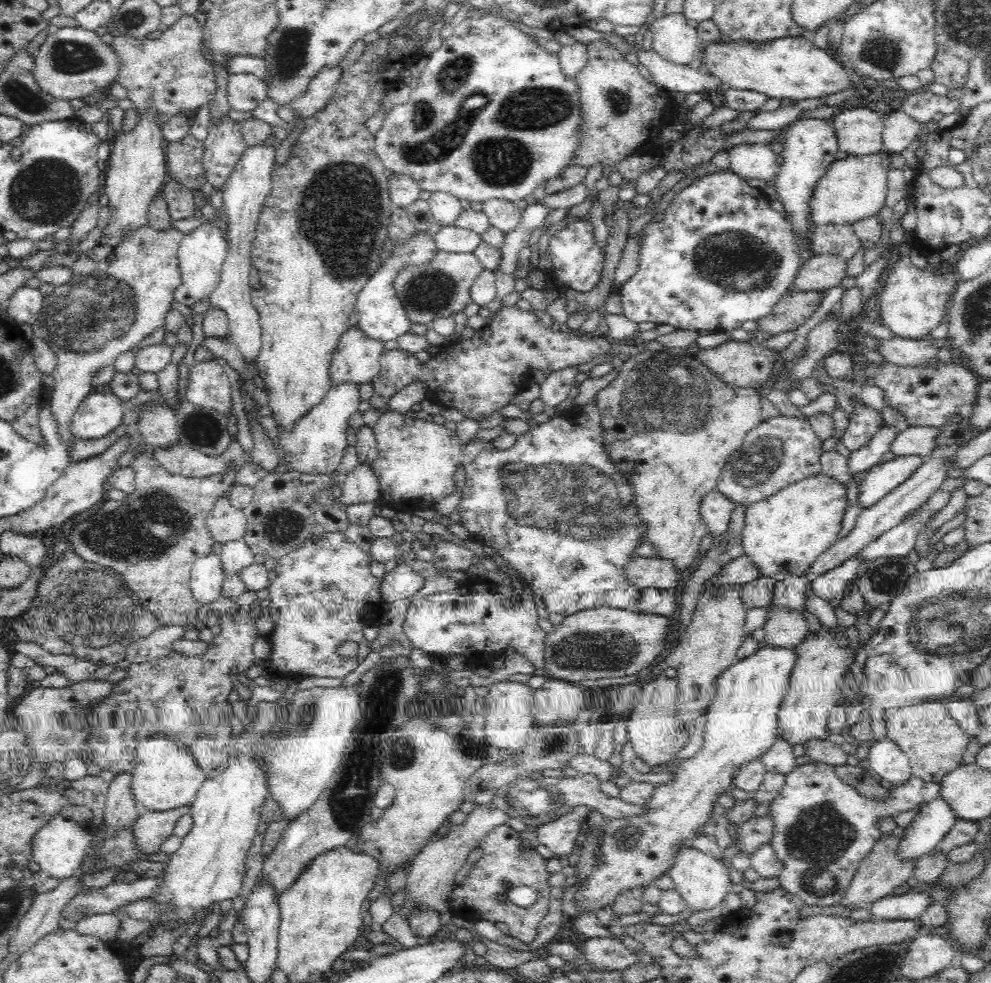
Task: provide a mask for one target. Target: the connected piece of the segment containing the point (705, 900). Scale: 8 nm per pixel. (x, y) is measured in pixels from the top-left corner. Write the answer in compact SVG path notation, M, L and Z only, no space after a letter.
M682 847L673 854L671 864L666 872L672 879L674 889L686 901L688 908L699 911L714 908L731 892L732 883L726 869L724 863L700 850Z

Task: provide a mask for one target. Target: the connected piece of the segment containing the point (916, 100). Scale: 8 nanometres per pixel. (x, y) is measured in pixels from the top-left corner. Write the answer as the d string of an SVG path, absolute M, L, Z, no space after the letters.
M925 89L920 92L910 92L901 104L901 109L910 118L924 124L932 120L936 112L943 115L957 113L959 99L949 99L947 96L940 96L931 93Z

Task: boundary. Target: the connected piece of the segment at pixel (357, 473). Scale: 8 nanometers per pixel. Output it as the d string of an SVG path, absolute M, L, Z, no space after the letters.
M358 463L347 475L341 477L338 499L346 506L380 499L381 490L373 465Z

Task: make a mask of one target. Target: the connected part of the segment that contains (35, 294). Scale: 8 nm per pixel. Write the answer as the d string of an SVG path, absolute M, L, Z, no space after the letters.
M27 285L18 288L6 303L9 315L12 316L16 325L36 324L43 307L45 306L45 296L40 289L30 288Z

